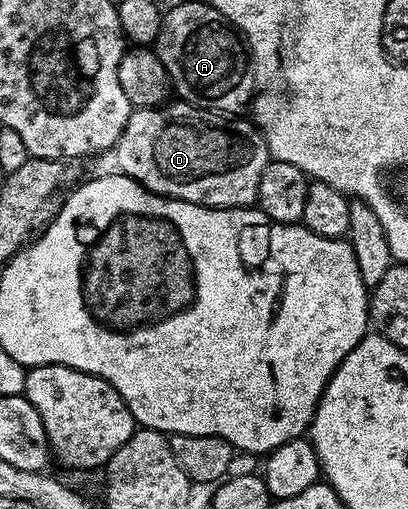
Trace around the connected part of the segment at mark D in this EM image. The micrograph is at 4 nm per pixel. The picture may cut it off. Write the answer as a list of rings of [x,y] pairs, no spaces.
[[[165,102],[155,108],[137,108],[133,111],[132,116],[126,122],[126,126],[122,130],[122,134],[118,138],[114,149],[116,155],[116,164],[123,175],[130,177],[132,180],[138,181],[144,188],[158,193],[159,196],[171,196],[174,200],[185,200],[191,204],[201,204],[207,208],[250,208],[256,204],[258,198],[258,182],[262,170],[266,170],[269,162],[268,147],[264,141],[264,136],[260,133],[260,129],[255,123],[248,124],[244,118],[225,118],[221,113],[209,112],[206,108],[196,108],[193,104],[183,102]]]

